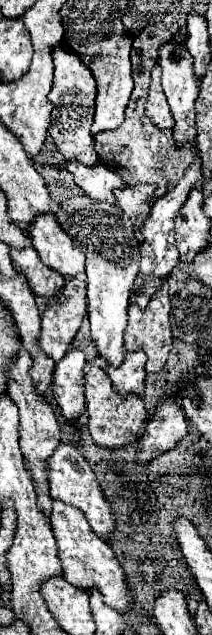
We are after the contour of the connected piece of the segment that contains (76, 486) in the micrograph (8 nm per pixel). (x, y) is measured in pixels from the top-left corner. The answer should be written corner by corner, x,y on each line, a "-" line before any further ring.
61,444
55,454
47,460
49,464
49,486
51,486
51,498
53,500
63,500
71,506
77,506
85,518
89,520
93,532
103,538
103,540
109,540
115,532
115,518
113,518
113,512
111,512
111,506
97,482
97,476
93,474
93,470
89,468
87,460
83,458
83,454
71,446
71,444

